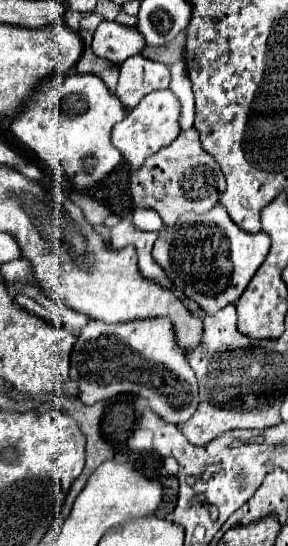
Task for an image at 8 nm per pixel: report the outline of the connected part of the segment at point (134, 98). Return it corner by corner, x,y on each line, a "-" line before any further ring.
137,54
133,58
127,58
121,64
121,74
119,74
115,96
121,100
121,104
127,110
131,110
133,106
137,106
137,102
145,94
153,90
169,88
169,82
171,82
169,66

